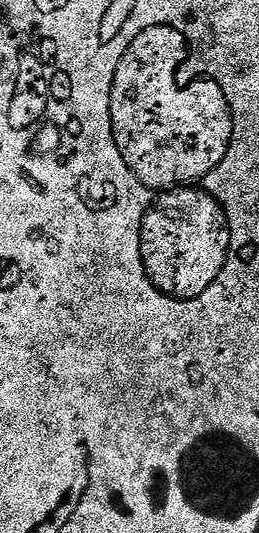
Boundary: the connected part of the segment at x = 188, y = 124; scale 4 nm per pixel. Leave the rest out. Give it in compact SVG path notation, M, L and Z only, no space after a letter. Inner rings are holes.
M171 26L143 30L127 46L111 86L113 137L121 159L127 162L129 172L142 189L154 188L157 194L196 185L225 160L233 137L233 115L229 113L229 103L221 87L208 78L194 79L186 88L177 85L177 67L180 64L182 67L186 56L185 35L179 30Z

